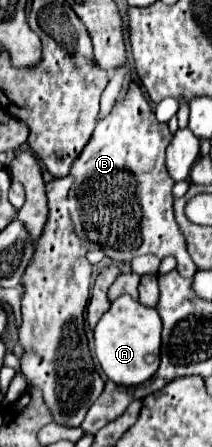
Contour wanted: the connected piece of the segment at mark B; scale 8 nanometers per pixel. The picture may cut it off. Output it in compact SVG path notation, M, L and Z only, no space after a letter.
M130 82L124 94L114 102L108 116L98 120L88 144L80 152L78 160L72 164L72 172L66 178L52 180L46 184L48 194L48 222L32 262L24 272L26 294L22 296L22 328L20 328L20 346L24 350L20 358L20 370L24 372L28 384L38 386L44 392L46 406L52 410L54 422L62 426L80 426L82 418L88 412L88 406L94 404L98 394L104 390L104 380L96 372L94 360L88 350L88 338L84 330L84 310L90 298L90 274L92 266L86 260L86 252L102 250L114 262L130 262L136 256L154 254L158 258L174 256L178 262L178 272L184 278L192 278L196 266L184 244L184 234L174 218L174 180L166 170L166 148L172 140L168 124L160 124L144 98L138 84Z

